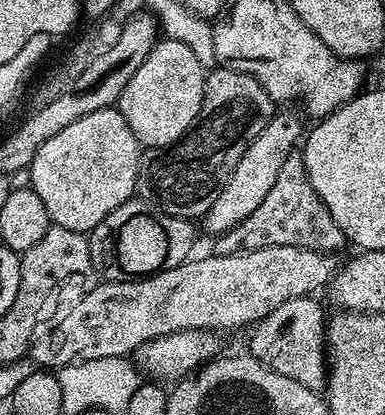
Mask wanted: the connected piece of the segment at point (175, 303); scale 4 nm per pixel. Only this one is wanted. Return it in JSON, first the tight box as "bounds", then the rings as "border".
{"bounds":[28,246,339,368],"border":[[[268,246],[258,250],[244,250],[238,254],[213,254],[208,257],[194,257],[180,262],[170,270],[161,270],[157,274],[134,278],[128,282],[102,281],[101,286],[87,291],[65,315],[62,313],[56,319],[57,327],[50,334],[42,333],[34,337],[28,357],[38,367],[60,368],[87,360],[103,360],[103,356],[123,358],[132,355],[143,344],[171,332],[222,332],[221,330],[237,330],[240,326],[252,327],[271,312],[275,312],[279,304],[316,295],[316,290],[324,291],[339,269],[336,253],[323,254],[318,250],[298,246]]]}

